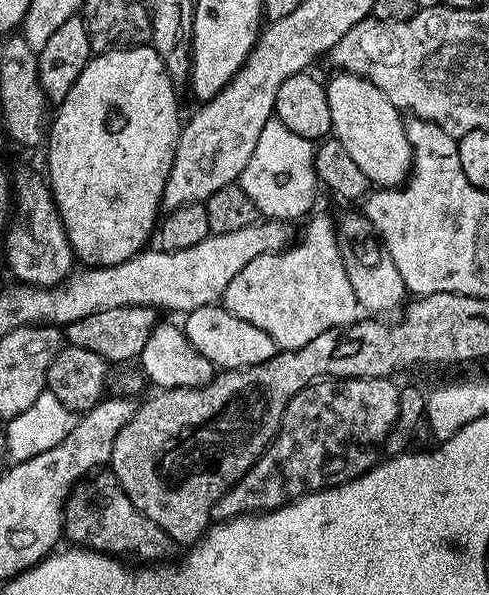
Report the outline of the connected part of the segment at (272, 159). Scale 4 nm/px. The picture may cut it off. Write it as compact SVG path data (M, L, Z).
M274 119L263 127L259 143L255 143L255 151L251 151L251 159L247 159L239 178L241 189L251 195L251 203L255 203L262 218L293 223L296 217L304 218L310 212L319 188L314 152L314 142L295 135L281 121Z

